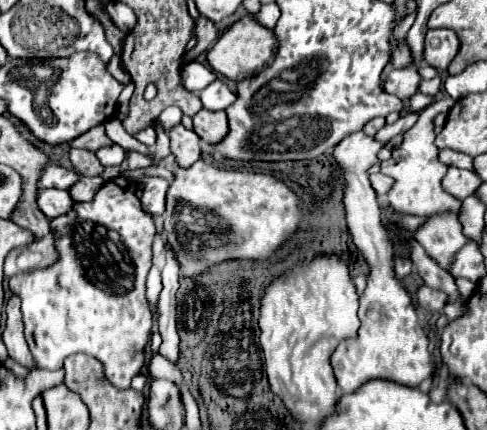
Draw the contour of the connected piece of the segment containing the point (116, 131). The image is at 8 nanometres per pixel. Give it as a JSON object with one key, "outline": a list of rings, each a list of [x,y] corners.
{"outline":[[[107,118],[107,120],[103,122],[103,126],[105,126],[105,134],[107,134],[111,140],[115,140],[119,146],[131,148],[131,150],[139,150],[139,152],[143,152],[143,154],[151,154],[151,150],[149,150],[145,144],[141,144],[139,140],[135,140],[131,134],[125,132],[123,124],[121,124],[117,118]]]}

